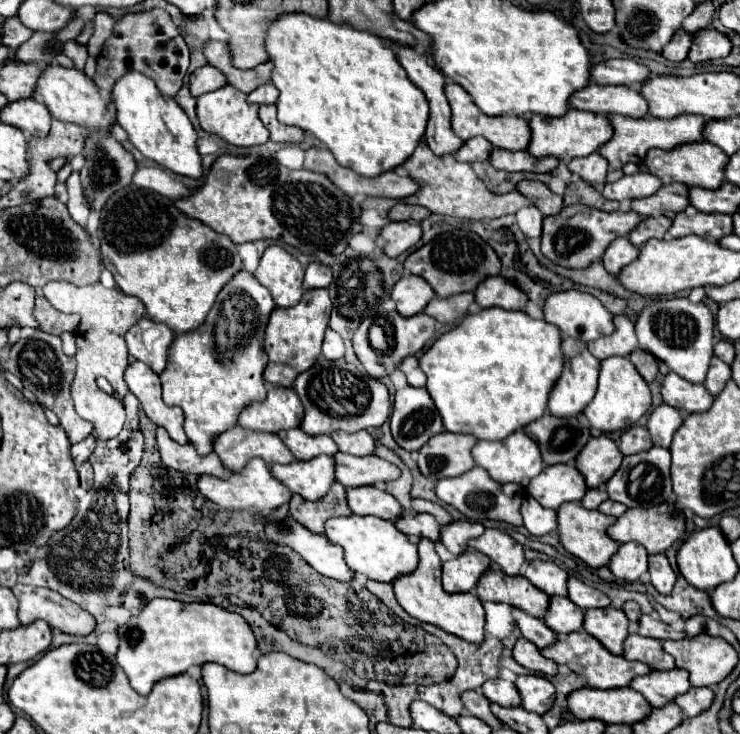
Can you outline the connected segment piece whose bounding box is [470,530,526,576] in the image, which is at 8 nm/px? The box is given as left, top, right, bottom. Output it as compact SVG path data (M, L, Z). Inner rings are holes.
M486 530L482 538L470 540L470 548L486 554L498 568L508 576L520 576L524 558L524 548L506 532L500 530Z

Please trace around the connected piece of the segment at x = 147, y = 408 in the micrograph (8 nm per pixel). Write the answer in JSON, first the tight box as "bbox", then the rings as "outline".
{"bbox":[124,362,188,444],"outline":[[[134,362],[126,368],[124,380],[128,388],[134,392],[134,396],[140,400],[140,408],[146,412],[146,416],[156,424],[166,428],[170,438],[178,444],[186,444],[188,438],[184,434],[184,412],[176,406],[166,406],[162,400],[162,388],[160,378],[156,372],[150,372],[150,368],[142,362]]]}

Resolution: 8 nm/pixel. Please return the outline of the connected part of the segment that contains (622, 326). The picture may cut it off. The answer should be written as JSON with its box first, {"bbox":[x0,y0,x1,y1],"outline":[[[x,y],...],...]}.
{"bbox":[588,316,638,360],"outline":[[[614,316],[614,332],[610,336],[602,336],[588,344],[588,350],[598,360],[610,356],[628,356],[638,348],[638,340],[634,336],[634,324],[626,316]]]}

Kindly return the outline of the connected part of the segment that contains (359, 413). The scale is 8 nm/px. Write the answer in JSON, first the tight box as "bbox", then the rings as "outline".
{"bbox":[294,358,390,436],"outline":[[[320,358],[310,372],[302,372],[302,376],[296,378],[294,390],[304,406],[304,420],[300,428],[310,436],[332,434],[338,430],[348,434],[372,430],[382,426],[390,416],[388,388],[380,380],[372,378],[366,370],[356,368],[346,360],[332,362]]]}

